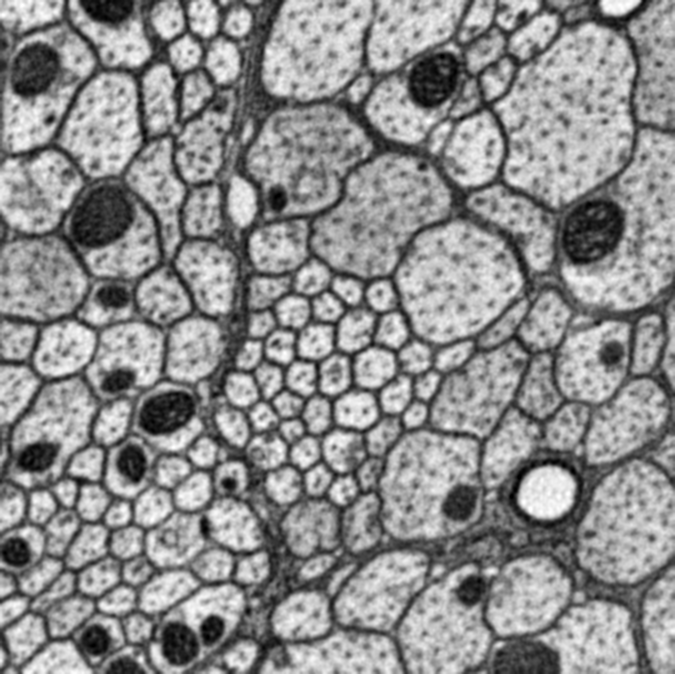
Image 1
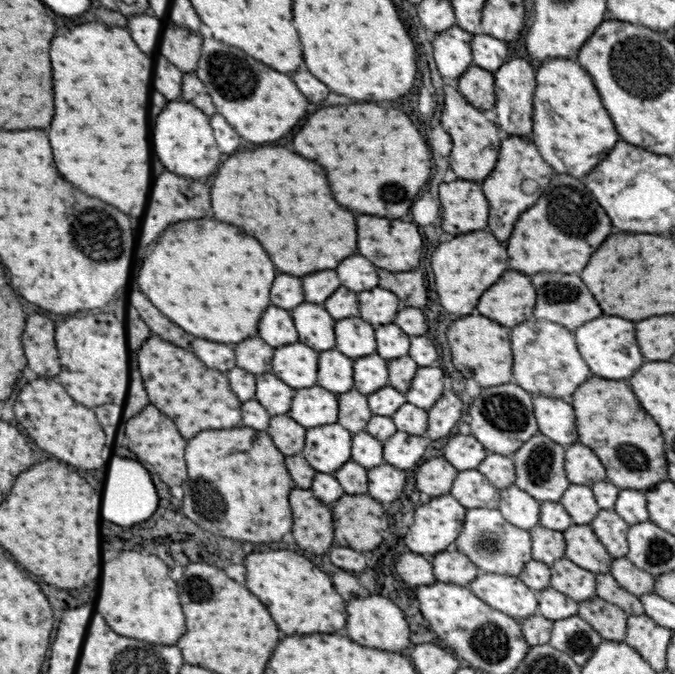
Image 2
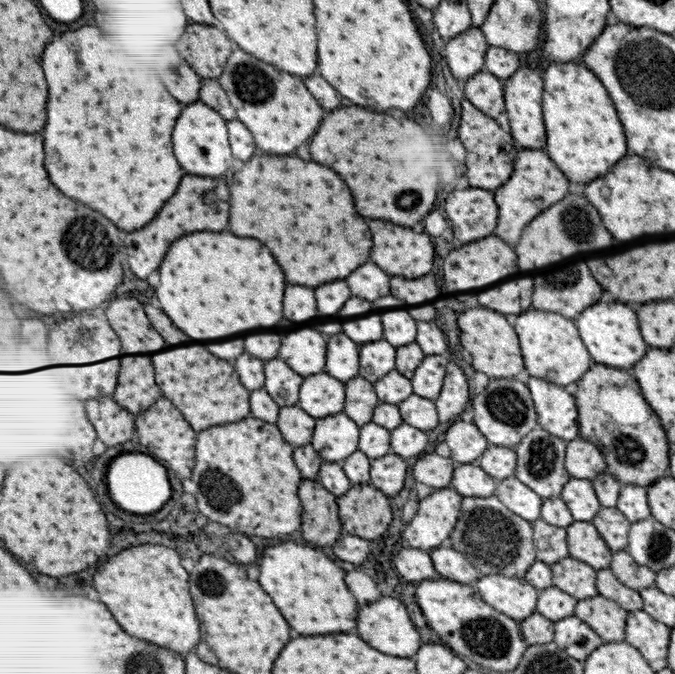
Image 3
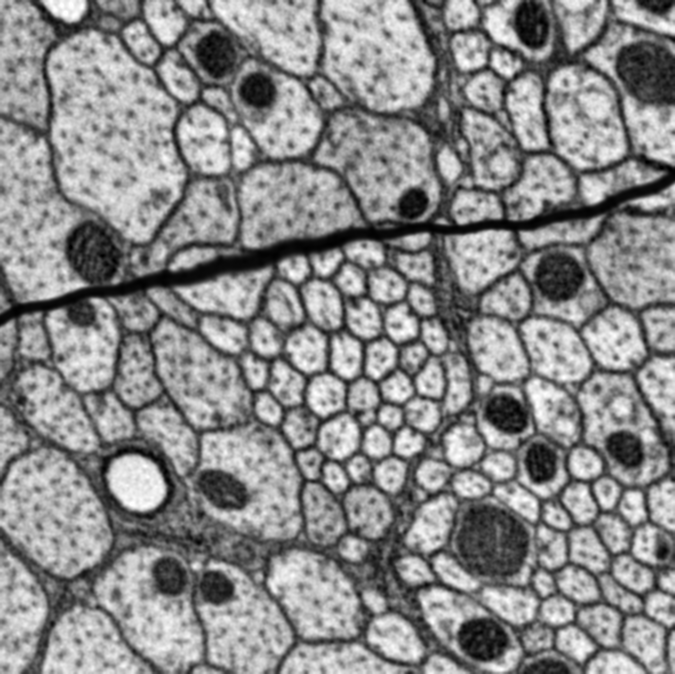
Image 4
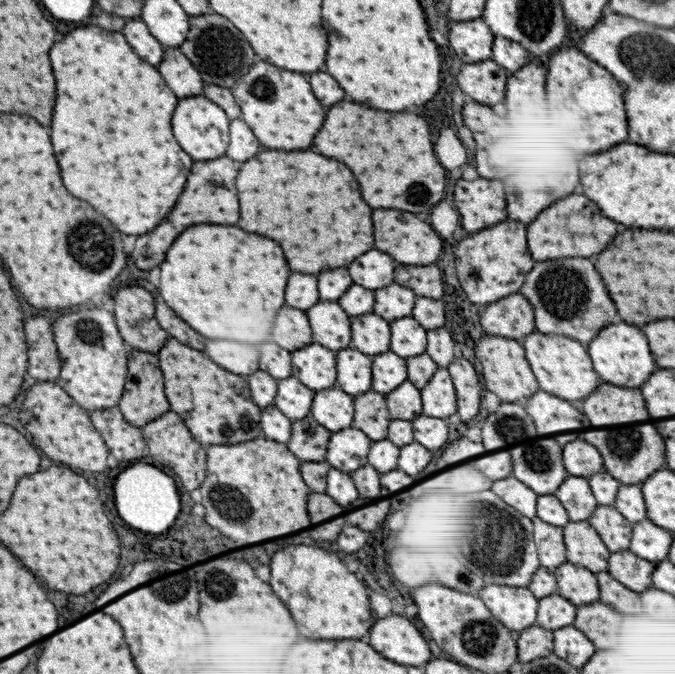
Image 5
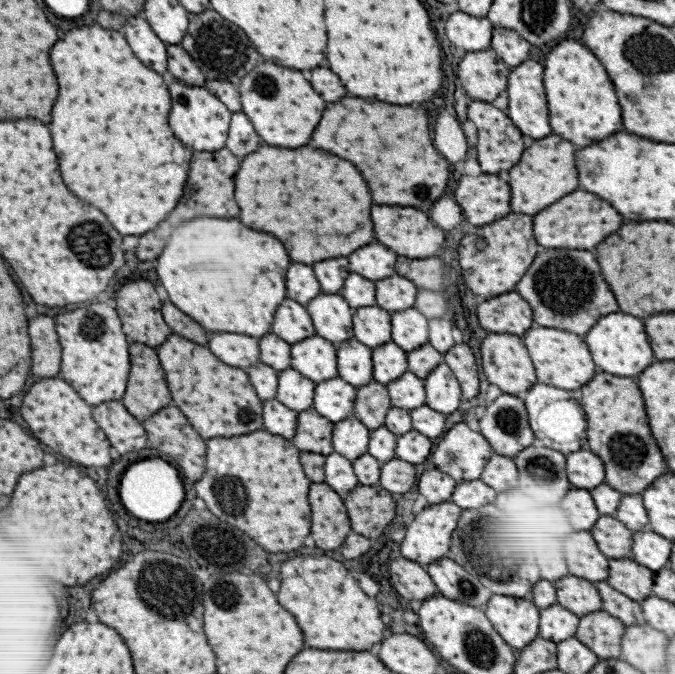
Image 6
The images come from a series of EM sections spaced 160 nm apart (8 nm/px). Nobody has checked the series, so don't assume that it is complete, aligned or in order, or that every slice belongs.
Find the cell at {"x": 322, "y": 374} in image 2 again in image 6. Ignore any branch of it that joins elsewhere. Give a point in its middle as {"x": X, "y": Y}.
{"x": 354, "y": 361}

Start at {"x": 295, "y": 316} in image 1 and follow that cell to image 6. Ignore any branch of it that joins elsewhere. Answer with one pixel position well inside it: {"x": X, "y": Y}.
{"x": 394, "y": 295}

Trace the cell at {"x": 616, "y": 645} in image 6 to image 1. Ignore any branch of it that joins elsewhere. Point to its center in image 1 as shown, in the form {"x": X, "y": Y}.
{"x": 63, "y": 619}

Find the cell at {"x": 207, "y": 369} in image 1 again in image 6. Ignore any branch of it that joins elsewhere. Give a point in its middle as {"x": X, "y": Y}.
{"x": 505, "y": 362}

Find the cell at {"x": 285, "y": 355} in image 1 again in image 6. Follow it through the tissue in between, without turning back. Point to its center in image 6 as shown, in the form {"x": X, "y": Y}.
{"x": 409, "y": 329}

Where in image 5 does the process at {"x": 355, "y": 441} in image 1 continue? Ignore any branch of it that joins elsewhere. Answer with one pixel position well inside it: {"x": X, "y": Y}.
{"x": 348, "y": 449}

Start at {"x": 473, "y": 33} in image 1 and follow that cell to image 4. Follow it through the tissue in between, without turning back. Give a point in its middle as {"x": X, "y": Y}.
{"x": 191, "y": 0}

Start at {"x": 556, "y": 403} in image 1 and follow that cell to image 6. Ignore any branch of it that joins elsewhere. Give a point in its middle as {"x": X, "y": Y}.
{"x": 146, "y": 392}

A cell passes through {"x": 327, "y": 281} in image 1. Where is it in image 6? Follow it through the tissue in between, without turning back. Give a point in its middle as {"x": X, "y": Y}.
{"x": 374, "y": 262}

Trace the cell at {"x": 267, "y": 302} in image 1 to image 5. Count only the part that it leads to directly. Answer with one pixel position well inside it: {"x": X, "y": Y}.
{"x": 425, "y": 280}

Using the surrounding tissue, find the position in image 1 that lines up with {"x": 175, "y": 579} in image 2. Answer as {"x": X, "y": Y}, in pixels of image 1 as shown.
{"x": 489, "y": 580}

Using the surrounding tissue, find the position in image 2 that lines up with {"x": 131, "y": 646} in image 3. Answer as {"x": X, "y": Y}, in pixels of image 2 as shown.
{"x": 122, "y": 652}

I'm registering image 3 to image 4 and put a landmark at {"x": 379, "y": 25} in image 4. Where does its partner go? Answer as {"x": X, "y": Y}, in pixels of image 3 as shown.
{"x": 378, "y": 24}

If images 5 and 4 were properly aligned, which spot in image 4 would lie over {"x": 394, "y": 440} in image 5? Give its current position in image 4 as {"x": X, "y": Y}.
{"x": 389, "y": 424}

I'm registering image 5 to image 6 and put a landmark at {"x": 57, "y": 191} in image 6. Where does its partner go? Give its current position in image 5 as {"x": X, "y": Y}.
{"x": 58, "y": 194}

